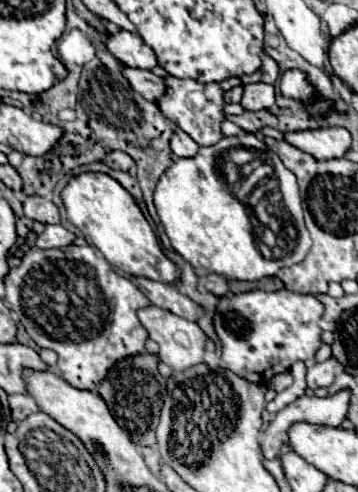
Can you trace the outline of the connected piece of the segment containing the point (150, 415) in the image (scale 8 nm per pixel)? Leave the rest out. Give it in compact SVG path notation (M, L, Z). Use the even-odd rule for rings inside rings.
M139 353L125 357L117 361L107 377L97 385L97 393L105 399L111 415L119 423L123 431L129 433L131 441L135 445L145 445L145 447L155 447L155 429L159 425L159 411L163 405L163 393L165 393L165 381L157 371L159 357L153 353Z

